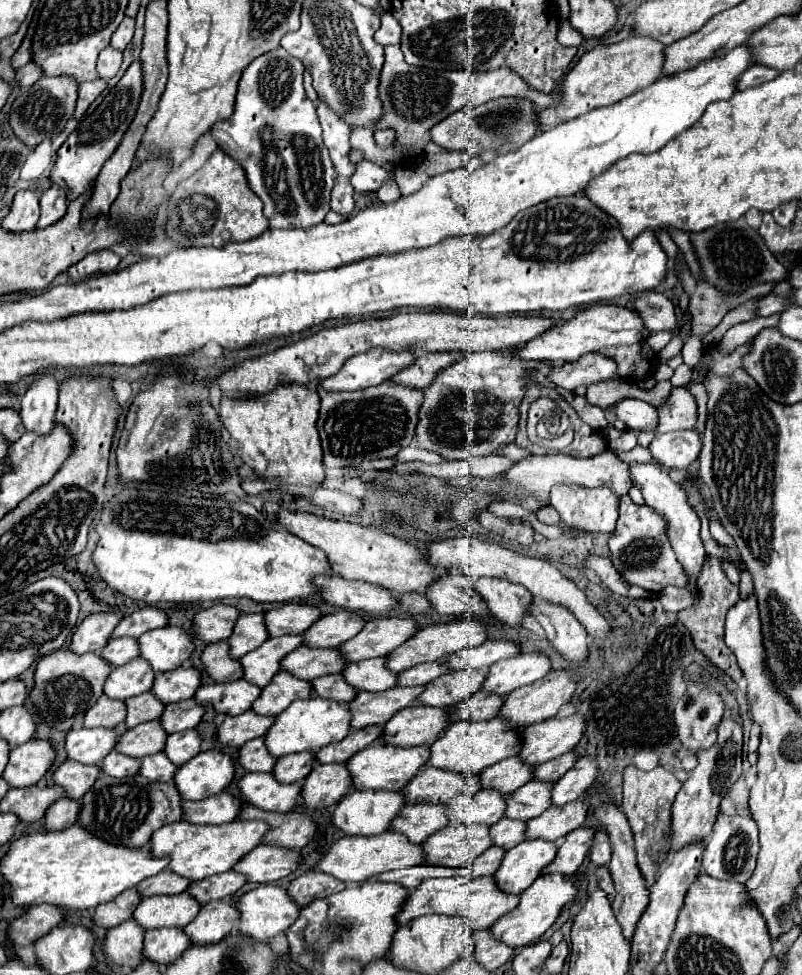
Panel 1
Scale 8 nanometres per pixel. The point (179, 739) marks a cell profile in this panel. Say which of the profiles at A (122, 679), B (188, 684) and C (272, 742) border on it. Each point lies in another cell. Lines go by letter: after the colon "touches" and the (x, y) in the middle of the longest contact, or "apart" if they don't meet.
A: apart
B: apart
C: apart

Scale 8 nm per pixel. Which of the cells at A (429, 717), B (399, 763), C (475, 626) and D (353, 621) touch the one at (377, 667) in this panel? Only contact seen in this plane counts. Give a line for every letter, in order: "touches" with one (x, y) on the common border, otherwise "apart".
A: apart
B: apart
C: touches (388, 668)
D: apart

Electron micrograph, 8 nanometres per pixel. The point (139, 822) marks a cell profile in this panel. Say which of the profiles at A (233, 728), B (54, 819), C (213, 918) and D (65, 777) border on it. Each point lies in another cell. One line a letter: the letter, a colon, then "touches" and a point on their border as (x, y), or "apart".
A: apart
B: touches (78, 812)
C: apart
D: touches (90, 788)

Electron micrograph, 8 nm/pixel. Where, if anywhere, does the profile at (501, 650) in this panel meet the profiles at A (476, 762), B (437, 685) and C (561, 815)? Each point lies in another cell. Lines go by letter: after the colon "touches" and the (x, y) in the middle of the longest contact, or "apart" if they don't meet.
A: apart
B: touches (466, 670)
C: apart

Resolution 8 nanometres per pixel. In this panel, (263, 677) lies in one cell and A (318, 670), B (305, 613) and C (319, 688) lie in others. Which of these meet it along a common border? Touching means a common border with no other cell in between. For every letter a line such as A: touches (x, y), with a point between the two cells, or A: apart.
A: touches (287, 654)
B: touches (285, 634)
C: apart

